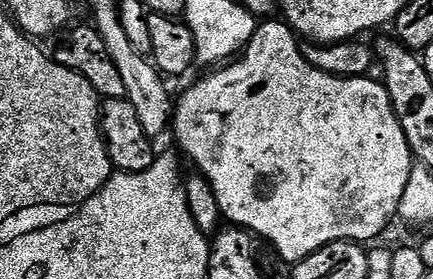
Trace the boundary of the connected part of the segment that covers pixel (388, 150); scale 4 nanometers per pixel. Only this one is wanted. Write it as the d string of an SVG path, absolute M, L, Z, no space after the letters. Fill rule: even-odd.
M266 19L266 20L263 20L263 21L262 21L262 22L261 22L261 24L259 24L259 27L258 27L258 30L256 30L256 32L254 32L254 34L253 34L253 35L252 35L252 39L251 39L251 40L250 40L250 41L249 41L249 42L248 42L248 43L247 43L247 44L246 44L246 48L245 48L245 50L244 50L244 55L242 55L242 56L239 56L239 57L238 57L238 58L237 58L237 59L234 59L234 60L231 60L231 61L230 61L230 62L229 62L229 64L227 64L227 65L226 65L226 66L225 66L225 67L222 67L222 68L219 68L219 69L218 69L218 70L217 70L217 71L214 71L214 72L218 72L218 71L219 71L219 73L214 73L214 74L212 74L212 75L211 75L211 77L206 77L206 78L204 78L204 79L203 79L203 81L198 81L198 82L196 82L196 83L195 83L195 85L194 85L194 86L192 86L192 87L191 87L191 89L190 89L190 90L188 90L188 91L187 91L187 93L186 93L186 94L184 94L184 95L183 95L183 97L182 97L182 98L181 98L181 97L180 97L180 96L179 96L179 97L178 97L178 98L177 98L177 101L176 101L176 108L175 108L175 110L174 110L174 112L173 112L173 114L172 114L172 134L173 134L173 133L174 133L174 137L175 137L175 139L176 139L176 140L178 140L178 145L179 145L179 147L180 147L180 148L182 148L182 149L183 149L183 151L184 151L184 152L186 152L186 157L187 157L187 159L188 159L188 160L190 160L190 161L191 161L191 163L192 163L192 164L194 164L194 166L193 166L193 168L194 168L194 169L195 169L195 170L197 170L197 172L199 172L199 173L201 173L201 175L202 175L202 177L203 177L203 179L204 179L204 180L206 180L206 182L208 182L208 183L209 183L209 185L210 185L210 186L211 186L211 187L212 187L212 191L216 191L216 203L220 203L220 211L221 211L221 212L222 212L222 216L223 216L223 218L225 218L225 220L226 220L226 221L227 221L227 222L229 222L229 224L231 224L231 225L239 225L239 226L240 226L240 227L241 227L241 229L251 229L251 230L252 230L252 232L254 232L254 236L255 236L255 237L257 237L257 238L259 238L259 239L261 239L261 240L262 240L262 241L263 241L263 242L266 242L266 241L270 241L270 245L271 245L271 247L272 247L272 248L274 248L274 249L275 249L275 251L276 251L276 252L278 252L278 253L279 253L279 255L278 255L278 254L277 254L277 256L278 256L278 257L279 257L279 258L281 258L281 260L282 260L282 261L283 261L283 262L285 262L285 261L284 261L284 260L286 260L286 261L290 261L290 262L289 262L289 263L297 263L297 262L299 262L299 261L303 261L303 259L304 259L304 258L306 258L306 257L307 257L307 256L308 256L308 255L312 255L312 254L313 254L313 253L315 253L315 252L316 252L316 251L320 251L320 247L324 247L324 246L325 246L325 245L331 245L331 244L332 244L332 243L336 243L336 242L337 242L337 241L356 241L356 242L359 242L359 243L367 243L367 242L366 242L366 241L370 241L370 240L372 240L372 239L373 239L373 237L378 237L378 236L380 236L380 235L381 235L381 233L382 233L382 232L384 232L384 231L385 231L385 229L386 229L386 224L388 224L388 223L389 223L389 221L390 221L390 220L392 220L392 219L393 219L393 220L395 220L395 217L396 217L396 214L397 214L397 212L398 212L398 208L399 208L399 207L400 207L400 195L404 195L404 187L408 187L408 179L409 179L409 178L410 178L410 171L411 171L411 168L412 168L412 154L411 154L411 152L410 152L410 147L409 147L409 143L407 143L407 141L406 141L406 139L405 139L405 135L404 135L404 131L403 131L403 130L402 130L402 128L401 128L401 127L400 127L400 123L399 123L399 122L398 122L398 120L397 120L397 119L396 119L396 111L395 111L395 110L394 110L394 108L393 108L393 107L392 107L392 103L391 103L391 102L390 102L390 96L389 96L389 95L388 95L388 91L387 91L387 90L386 90L386 86L385 86L385 85L383 85L383 84L382 84L382 82L381 82L381 80L378 80L378 79L375 79L375 78L374 78L374 81L373 81L373 79L372 79L372 78L373 78L373 76L370 76L370 75L367 75L367 76L364 76L364 77L333 77L333 76L332 76L332 75L331 75L331 73L325 73L325 72L324 72L324 71L320 71L320 70L319 70L319 69L315 69L315 67L314 67L314 65L313 65L313 64L312 64L312 63L308 63L308 62L307 62L307 61L306 61L306 55L305 55L305 52L303 52L303 50L302 50L302 49L301 49L301 48L300 48L300 45L299 45L299 49L298 49L298 44L300 44L300 41L299 41L299 38L298 38L298 37L297 37L297 36L296 36L296 34L295 34L295 32L294 32L294 30L293 30L293 29L291 29L291 28L290 28L290 26L289 26L289 25L287 25L287 24L286 24L286 22L285 22L285 20L282 20L282 19L277 19L277 20L278 20L278 21L274 21L274 20L275 20L275 19Z

